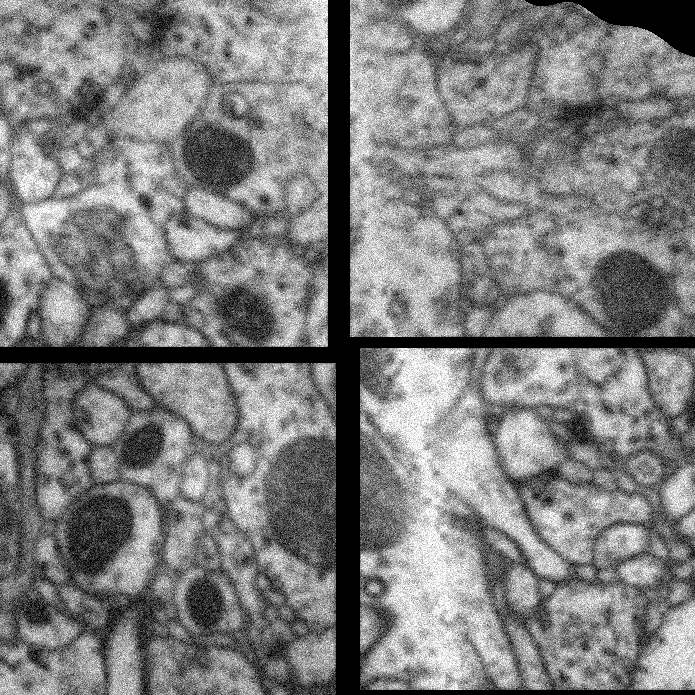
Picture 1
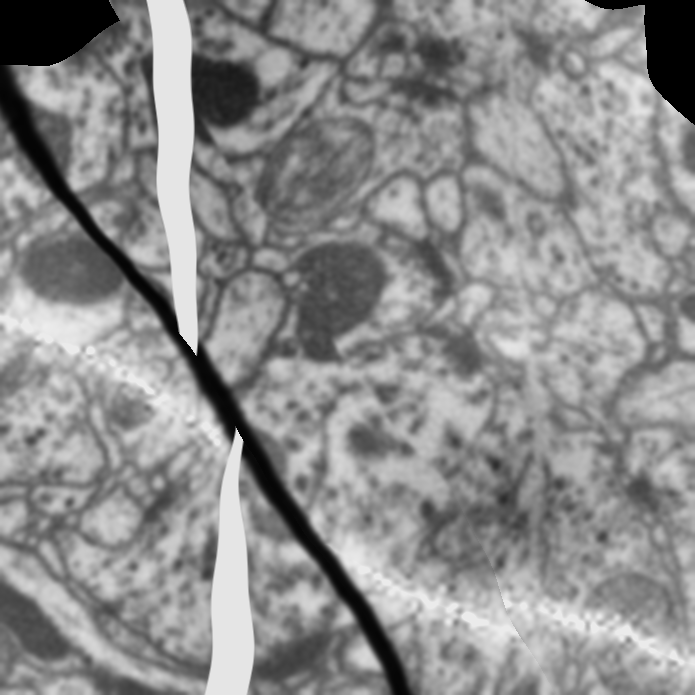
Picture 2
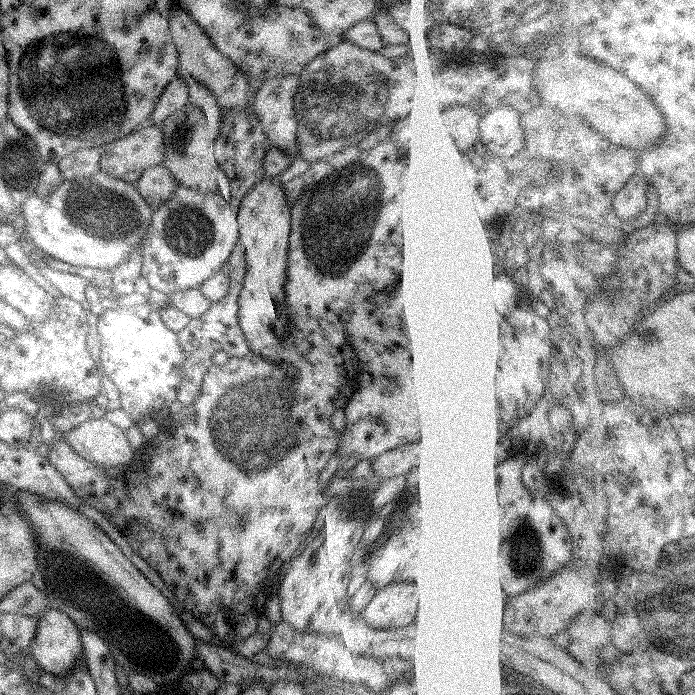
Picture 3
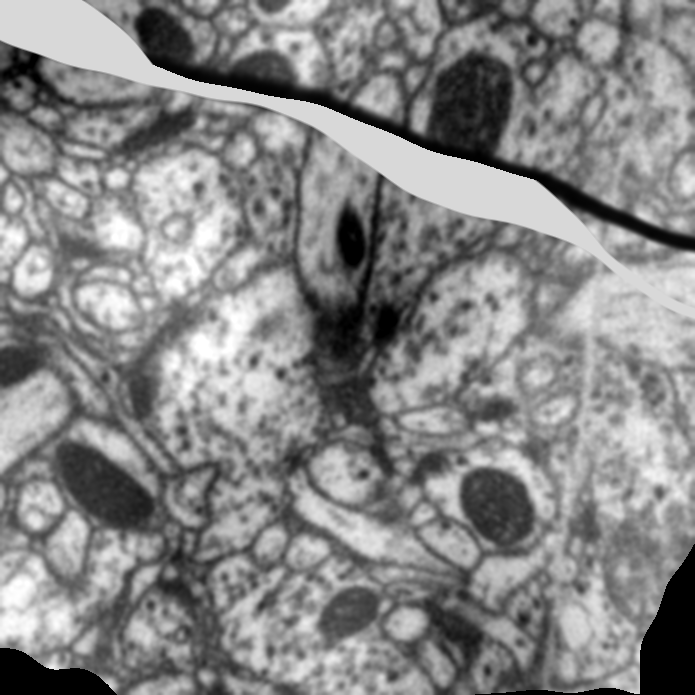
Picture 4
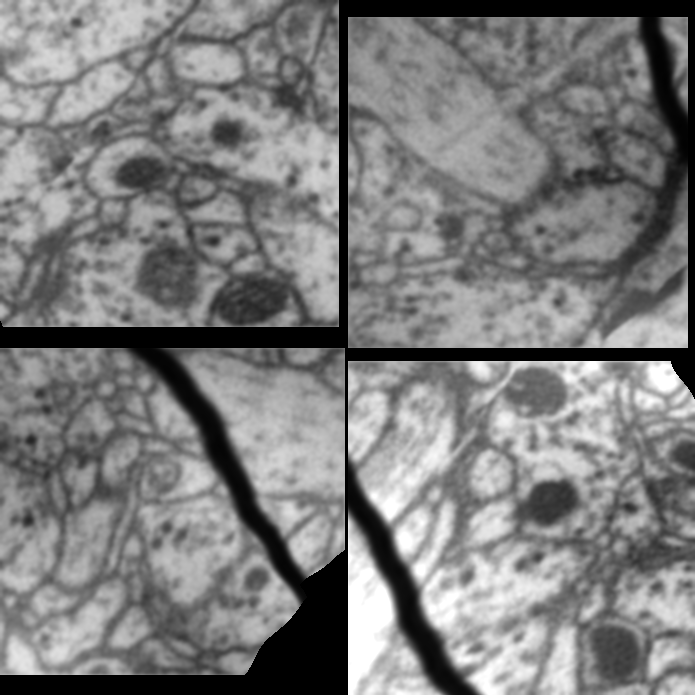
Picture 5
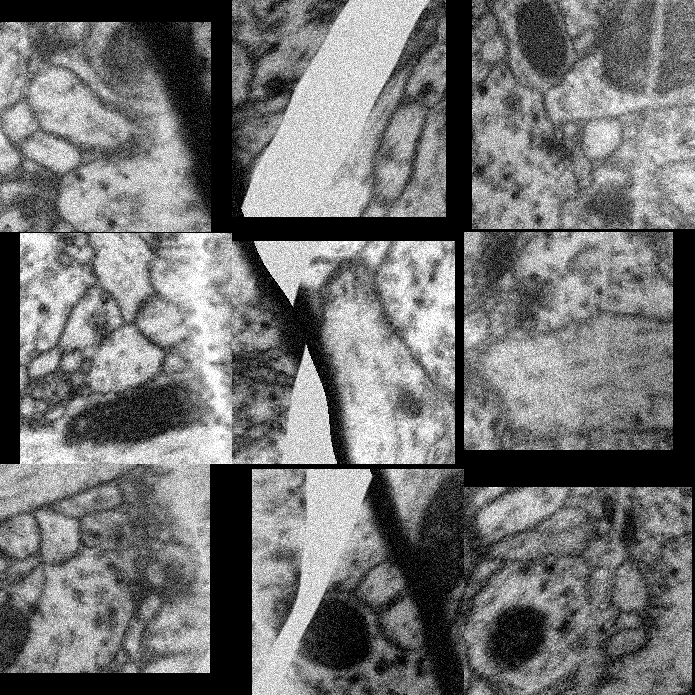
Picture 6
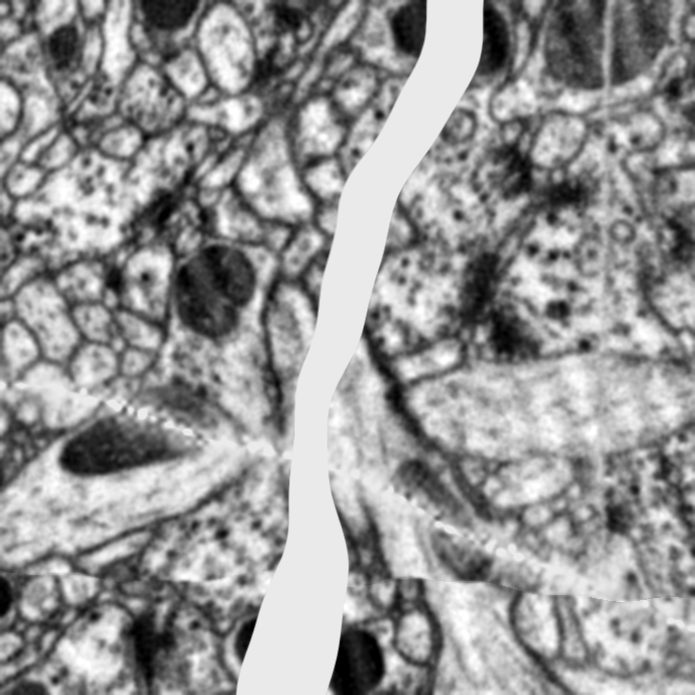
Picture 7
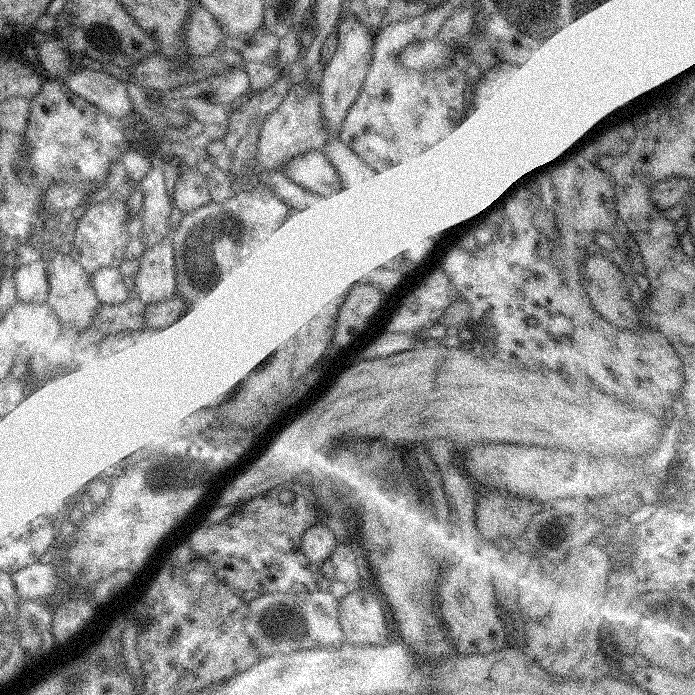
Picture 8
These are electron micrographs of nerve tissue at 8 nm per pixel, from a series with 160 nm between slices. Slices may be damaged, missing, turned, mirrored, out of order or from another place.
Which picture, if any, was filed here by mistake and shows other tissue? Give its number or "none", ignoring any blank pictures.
none

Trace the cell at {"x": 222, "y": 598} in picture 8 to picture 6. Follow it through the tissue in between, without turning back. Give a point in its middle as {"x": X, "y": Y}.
{"x": 189, "y": 624}

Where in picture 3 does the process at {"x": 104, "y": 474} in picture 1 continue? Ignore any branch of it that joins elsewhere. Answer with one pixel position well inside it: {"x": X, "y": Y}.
{"x": 155, "y": 187}

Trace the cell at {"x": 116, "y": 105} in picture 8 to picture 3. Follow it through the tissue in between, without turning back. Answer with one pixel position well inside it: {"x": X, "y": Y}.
{"x": 143, "y": 148}

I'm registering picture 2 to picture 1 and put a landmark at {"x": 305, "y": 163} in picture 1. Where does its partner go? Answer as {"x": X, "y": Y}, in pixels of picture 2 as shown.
{"x": 519, "y": 287}

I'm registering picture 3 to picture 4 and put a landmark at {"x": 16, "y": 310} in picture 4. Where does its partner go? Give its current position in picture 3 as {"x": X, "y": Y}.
{"x": 2, "y": 451}

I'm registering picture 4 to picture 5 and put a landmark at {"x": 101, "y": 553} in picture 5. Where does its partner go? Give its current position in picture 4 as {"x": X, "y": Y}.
{"x": 26, "y": 169}

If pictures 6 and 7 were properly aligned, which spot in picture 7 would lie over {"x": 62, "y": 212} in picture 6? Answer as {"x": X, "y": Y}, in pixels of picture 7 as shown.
{"x": 3, "y": 239}

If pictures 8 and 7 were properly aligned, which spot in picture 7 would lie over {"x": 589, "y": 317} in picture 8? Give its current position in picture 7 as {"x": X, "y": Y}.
{"x": 616, "y": 300}

